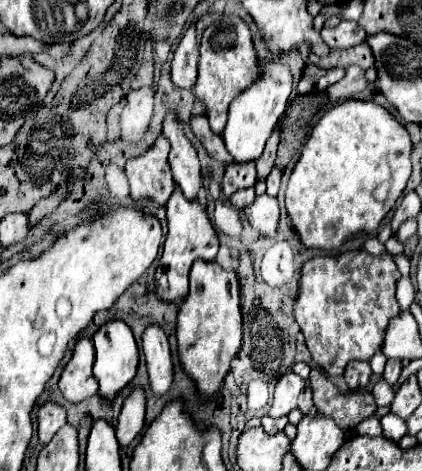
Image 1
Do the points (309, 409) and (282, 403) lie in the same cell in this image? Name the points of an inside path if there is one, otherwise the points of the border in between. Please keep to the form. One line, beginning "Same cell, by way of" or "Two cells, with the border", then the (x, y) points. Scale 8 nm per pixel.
Two cells, with the border (298, 408), (297, 400), (300, 396), (300, 393), (302, 393), (302, 391), (304, 390), (305, 380)

